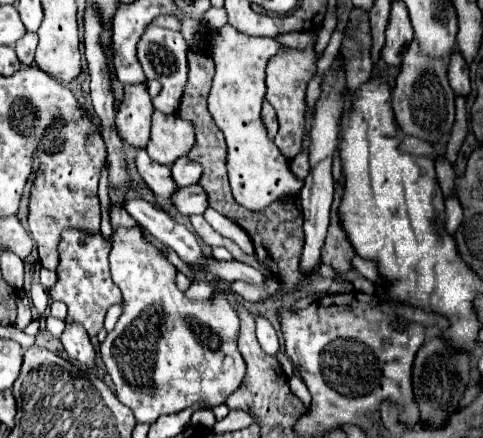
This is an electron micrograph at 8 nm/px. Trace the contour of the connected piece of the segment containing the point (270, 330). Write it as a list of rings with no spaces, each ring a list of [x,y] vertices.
[[[262,314],[256,316],[256,336],[258,336],[258,342],[260,342],[260,346],[262,346],[264,352],[276,354],[276,352],[280,350],[278,332],[276,332],[276,328],[268,322],[268,318],[262,316]]]

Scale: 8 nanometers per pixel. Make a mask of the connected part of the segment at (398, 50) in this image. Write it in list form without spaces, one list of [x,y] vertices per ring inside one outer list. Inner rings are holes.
[[[392,4],[390,20],[386,26],[386,44],[382,48],[382,58],[390,68],[398,68],[402,62],[404,48],[412,42],[412,24],[408,20],[408,10],[404,4]]]

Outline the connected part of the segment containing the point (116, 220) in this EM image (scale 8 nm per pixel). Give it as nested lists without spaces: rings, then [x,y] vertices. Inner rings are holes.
[[[110,202],[110,224],[112,224],[112,230],[116,230],[118,226],[126,226],[126,228],[138,226],[138,222],[122,206],[114,206],[112,202]]]

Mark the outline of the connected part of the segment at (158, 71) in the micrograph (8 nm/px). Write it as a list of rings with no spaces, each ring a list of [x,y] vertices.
[[[148,24],[144,34],[138,40],[138,62],[146,74],[146,78],[154,78],[162,84],[162,92],[158,98],[152,98],[152,104],[156,110],[164,114],[174,114],[176,104],[180,102],[180,92],[184,92],[184,84],[188,80],[188,60],[186,60],[186,40],[180,32],[172,32],[166,28],[158,28]]]

